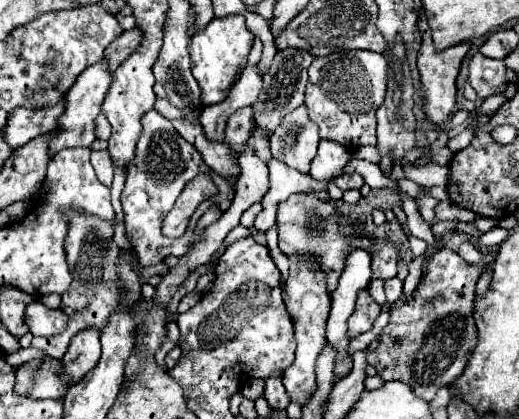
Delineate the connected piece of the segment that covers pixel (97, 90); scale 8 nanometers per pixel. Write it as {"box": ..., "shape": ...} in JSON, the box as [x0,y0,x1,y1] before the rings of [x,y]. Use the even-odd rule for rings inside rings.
{"box":[51,58,113,154],"shape":[[[103,58],[101,62],[85,68],[75,84],[71,86],[71,90],[67,92],[65,100],[67,100],[67,108],[63,112],[63,116],[59,118],[59,132],[55,138],[51,138],[51,154],[63,150],[63,148],[73,148],[73,146],[91,146],[91,142],[95,140],[93,128],[95,128],[95,118],[101,112],[101,104],[105,94],[109,92],[109,86],[113,82],[113,72],[109,68],[109,60]]]}

